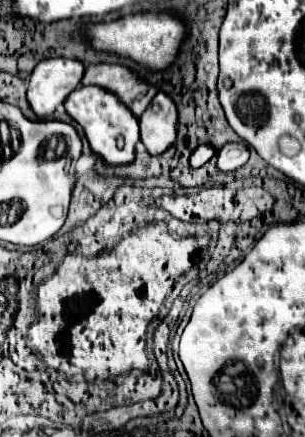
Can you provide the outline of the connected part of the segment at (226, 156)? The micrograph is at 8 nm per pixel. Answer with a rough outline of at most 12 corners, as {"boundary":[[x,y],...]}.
{"boundary":[[228,142],[218,150],[220,172],[234,172],[248,162],[244,142]]}

